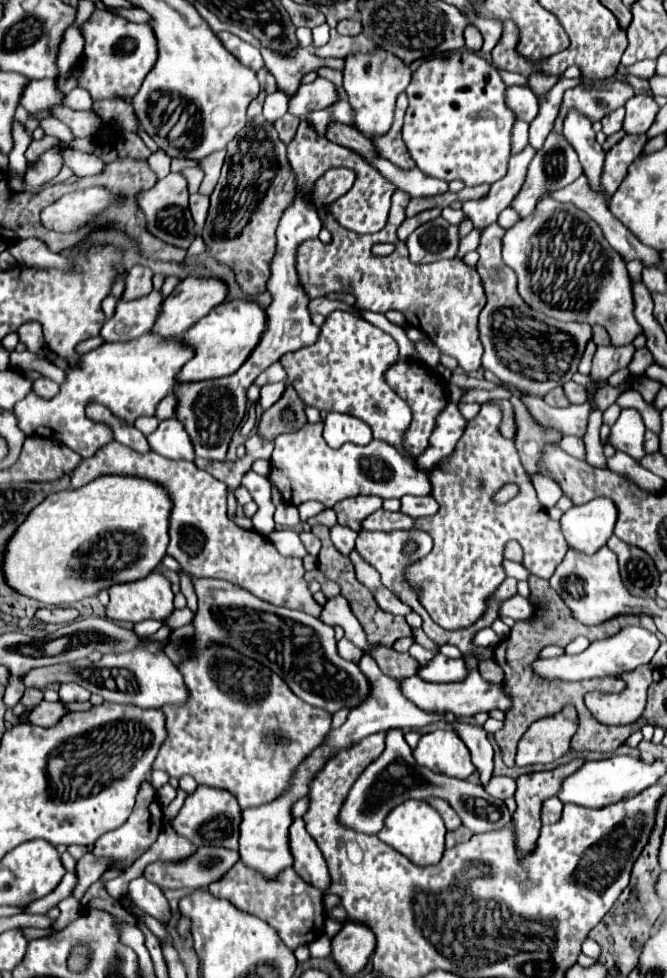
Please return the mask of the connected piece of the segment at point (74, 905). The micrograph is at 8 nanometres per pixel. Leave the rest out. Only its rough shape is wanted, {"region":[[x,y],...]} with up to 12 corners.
{"region":[[73,897],[58,904],[60,915],[52,925],[64,929],[81,914],[81,906]]}

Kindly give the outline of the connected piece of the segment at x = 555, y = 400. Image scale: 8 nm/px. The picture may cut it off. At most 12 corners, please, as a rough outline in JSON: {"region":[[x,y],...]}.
{"region":[[562,386],[544,396],[550,406],[568,406]]}

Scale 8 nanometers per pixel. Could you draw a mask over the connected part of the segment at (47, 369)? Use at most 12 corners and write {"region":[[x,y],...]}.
{"region":[[25,350],[10,354],[11,367],[38,371],[59,385],[66,372],[45,357]]}

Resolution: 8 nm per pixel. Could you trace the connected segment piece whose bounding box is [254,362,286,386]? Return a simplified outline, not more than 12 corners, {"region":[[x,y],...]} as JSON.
{"region":[[280,362],[268,366],[258,378],[256,386],[286,380],[286,370]]}

